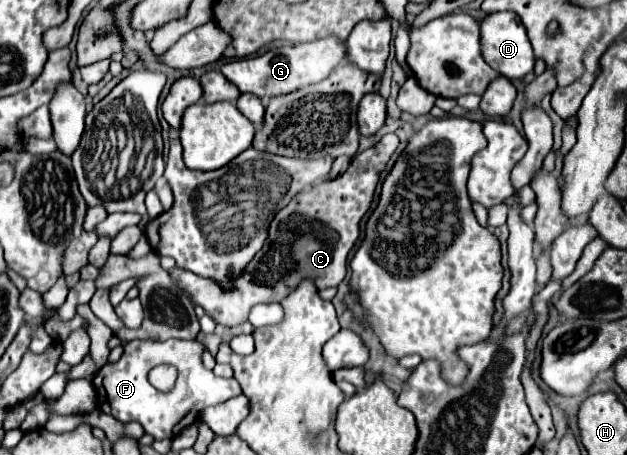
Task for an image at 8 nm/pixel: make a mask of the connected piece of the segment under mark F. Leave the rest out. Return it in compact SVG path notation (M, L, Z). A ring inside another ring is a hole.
M130 341L124 345L124 353L120 361L114 365L104 365L96 373L98 385L98 405L108 415L116 417L118 421L138 421L144 427L146 435L152 435L154 439L174 439L184 427L192 425L198 415L204 411L204 407L224 403L236 395L242 393L240 383L236 383L234 377L224 379L216 377L210 369L202 365L202 349L204 345L198 341ZM168 363L178 369L178 379L174 389L170 391L158 391L148 381L148 373L152 367Z

